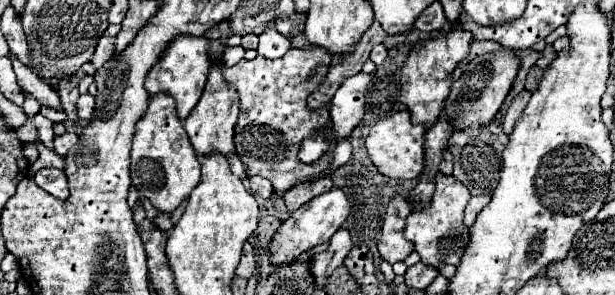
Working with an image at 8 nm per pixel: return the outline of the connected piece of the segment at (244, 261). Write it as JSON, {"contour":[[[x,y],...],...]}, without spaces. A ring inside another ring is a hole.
{"contour":[[[245,242],[245,246],[243,246],[243,256],[241,256],[241,262],[239,262],[239,266],[237,266],[235,274],[237,274],[237,276],[241,276],[241,278],[249,278],[249,276],[253,274],[253,270],[255,270],[253,246],[251,246],[249,242]]]}

